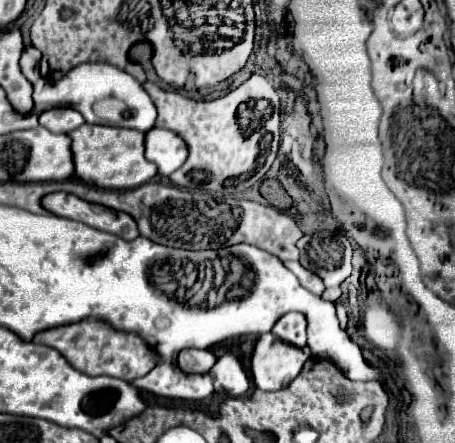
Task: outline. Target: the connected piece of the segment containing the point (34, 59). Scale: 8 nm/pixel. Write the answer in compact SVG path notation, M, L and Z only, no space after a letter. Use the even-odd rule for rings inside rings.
M36 48L24 50L24 56L20 58L20 68L22 68L22 74L24 74L30 82L36 82L36 80L40 78L38 64L40 64L40 52L38 52Z

